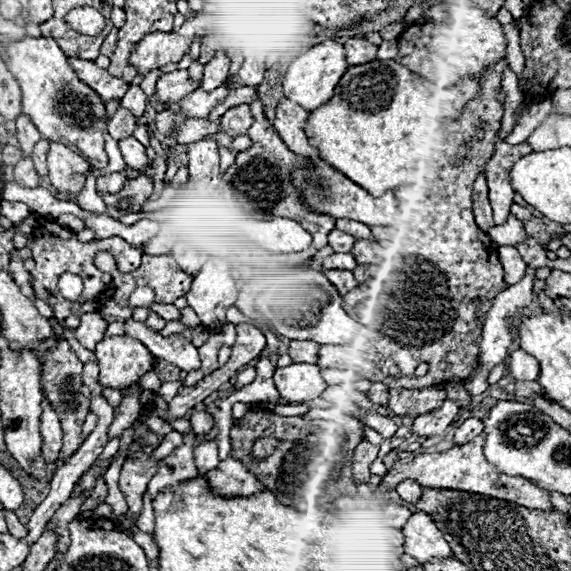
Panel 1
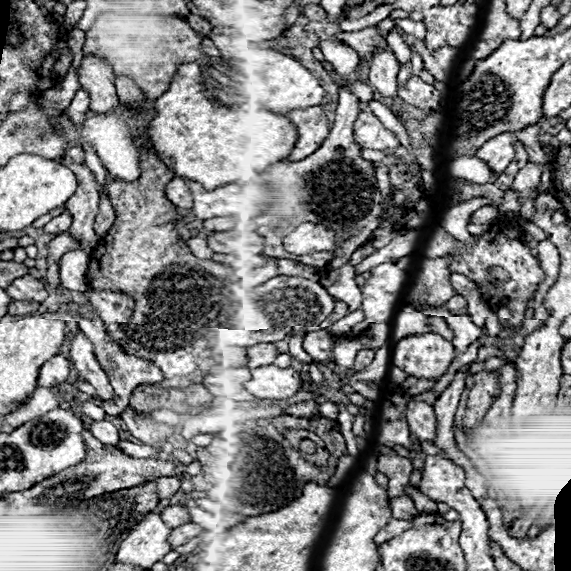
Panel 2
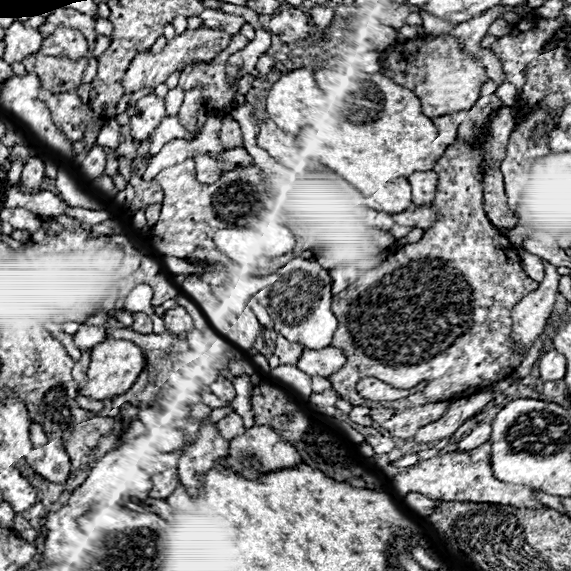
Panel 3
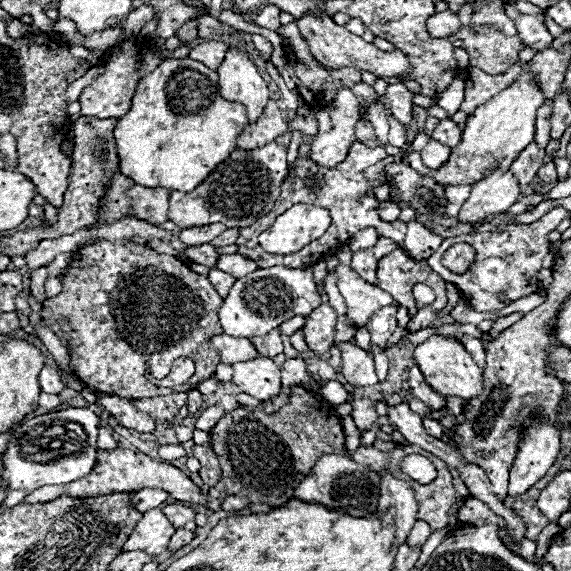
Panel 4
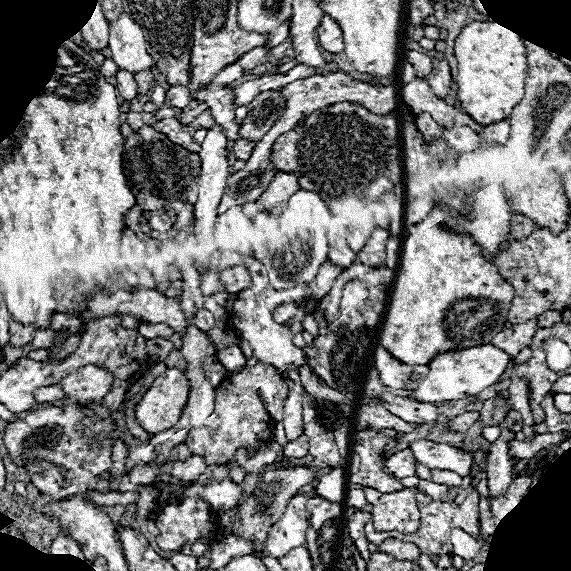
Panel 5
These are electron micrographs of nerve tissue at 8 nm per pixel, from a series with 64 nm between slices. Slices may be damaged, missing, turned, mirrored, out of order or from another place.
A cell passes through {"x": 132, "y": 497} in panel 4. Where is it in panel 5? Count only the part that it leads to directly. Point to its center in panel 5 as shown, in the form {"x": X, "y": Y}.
{"x": 177, "y": 95}

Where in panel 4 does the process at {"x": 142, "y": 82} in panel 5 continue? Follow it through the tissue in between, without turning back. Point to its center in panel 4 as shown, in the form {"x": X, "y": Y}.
{"x": 182, "y": 517}

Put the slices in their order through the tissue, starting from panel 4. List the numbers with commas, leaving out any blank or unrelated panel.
4, 3, 1, 2, 5

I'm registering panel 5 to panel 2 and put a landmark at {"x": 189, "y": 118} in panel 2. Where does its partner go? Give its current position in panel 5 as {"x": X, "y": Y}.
{"x": 456, "y": 264}

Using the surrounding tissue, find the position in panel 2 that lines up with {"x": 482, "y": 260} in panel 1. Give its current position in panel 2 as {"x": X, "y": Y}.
{"x": 105, "y": 267}

